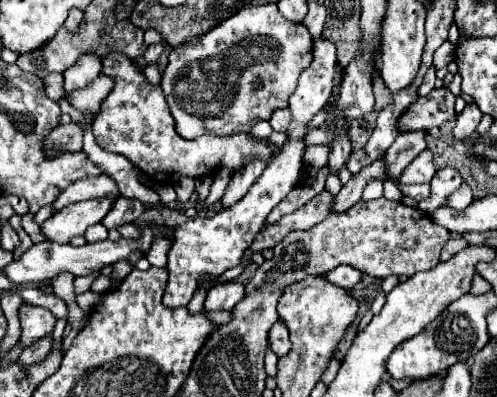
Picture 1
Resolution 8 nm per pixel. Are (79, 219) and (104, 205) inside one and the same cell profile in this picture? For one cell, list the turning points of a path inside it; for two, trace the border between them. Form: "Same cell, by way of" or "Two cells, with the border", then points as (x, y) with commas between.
Same cell, by way of (93, 215)

